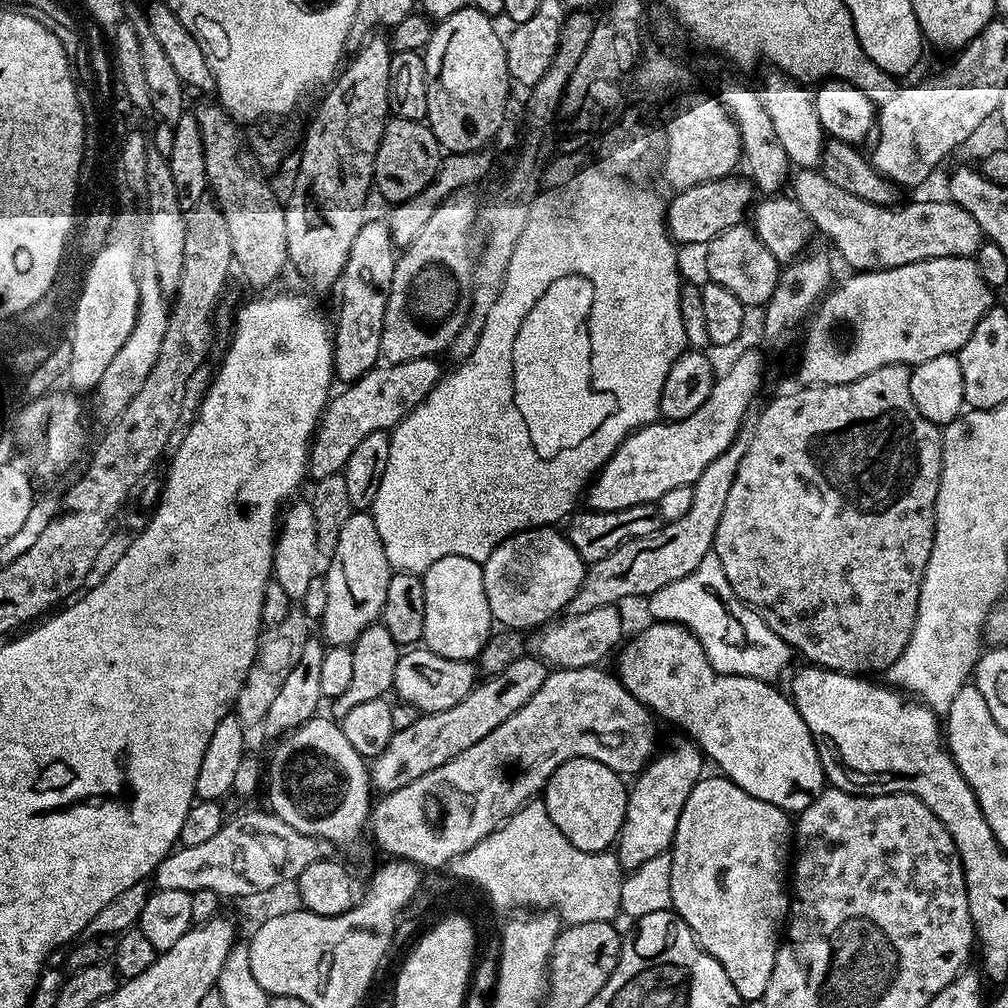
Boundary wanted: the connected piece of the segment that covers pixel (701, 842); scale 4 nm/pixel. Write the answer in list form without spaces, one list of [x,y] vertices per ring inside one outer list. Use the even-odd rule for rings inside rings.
[[[723,774],[715,775],[705,775],[696,783],[678,820],[678,828],[675,830],[675,838],[670,849],[672,858],[670,878],[672,908],[676,915],[681,916],[686,922],[686,926],[690,926],[690,930],[696,936],[700,947],[705,948],[720,963],[722,970],[726,970],[726,978],[730,978],[730,982],[734,982],[734,990],[738,990],[741,1001],[756,1000],[756,1002],[760,1002],[764,999],[766,982],[770,982],[770,970],[774,970],[776,949],[780,946],[780,935],[785,931],[788,919],[790,907],[790,841],[794,836],[794,824],[789,813],[782,811],[778,806],[774,806],[770,802],[762,802],[762,798],[754,798],[750,794],[746,794],[746,790],[742,790]]]

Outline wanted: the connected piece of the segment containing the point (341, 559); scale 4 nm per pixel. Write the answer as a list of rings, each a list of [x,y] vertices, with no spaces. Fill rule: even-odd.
[[[353,510],[350,518],[338,534],[338,546],[334,546],[334,558],[328,571],[323,573],[326,582],[326,610],[318,621],[323,639],[332,646],[351,646],[362,630],[381,619],[386,602],[386,586],[393,569],[388,566],[382,538],[378,538],[378,526],[374,526],[371,511]]]

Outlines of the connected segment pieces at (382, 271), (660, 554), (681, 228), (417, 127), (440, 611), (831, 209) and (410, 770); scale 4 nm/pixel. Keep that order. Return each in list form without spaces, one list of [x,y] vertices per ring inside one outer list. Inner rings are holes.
[[[369,218],[355,235],[338,283],[340,317],[336,324],[334,320],[332,337],[332,370],[337,381],[351,382],[362,378],[362,374],[377,367],[381,359],[382,322],[397,255],[383,219]]]
[[[755,419],[745,420],[744,425],[738,430],[738,434],[730,442],[728,449],[722,454],[718,454],[718,458],[714,458],[714,462],[710,462],[710,466],[706,466],[706,470],[702,470],[702,474],[692,485],[694,506],[690,506],[690,510],[683,518],[661,523],[660,528],[654,534],[646,534],[642,538],[628,540],[610,554],[606,554],[606,558],[591,561],[587,565],[582,578],[582,586],[578,586],[578,594],[574,594],[574,598],[568,603],[566,609],[568,616],[577,616],[586,614],[590,610],[598,610],[598,606],[619,605],[620,600],[628,600],[631,596],[647,598],[652,593],[662,590],[662,586],[666,586],[670,582],[678,582],[678,578],[686,578],[686,574],[690,574],[696,569],[698,562],[702,562],[702,558],[706,558],[706,554],[712,551],[714,534],[718,530],[718,521],[722,519],[722,510],[726,507],[730,486],[734,486],[734,474],[738,474],[738,462],[742,462],[742,454],[746,454],[746,450],[750,447],[750,438],[754,438],[755,425]]]
[[[731,176],[695,184],[677,191],[673,196],[675,197],[669,199],[665,209],[669,235],[675,243],[682,246],[683,244],[706,246],[722,230],[745,221],[753,203],[754,188],[747,179],[740,180],[738,176]]]
[[[389,119],[384,126],[382,142],[378,146],[376,155],[375,191],[380,191],[392,206],[414,198],[436,179],[441,159],[440,143],[437,142],[436,135],[432,133],[427,123],[419,120]]]
[[[461,556],[438,558],[438,562],[434,562],[434,566],[430,566],[422,573],[422,579],[426,594],[426,622],[424,623],[423,643],[434,654],[438,654],[442,658],[475,661],[479,657],[480,651],[484,649],[488,637],[494,632],[492,611],[486,602],[484,569],[481,561]]]
[[[801,168],[791,177],[790,192],[802,210],[806,210],[813,229],[836,247],[835,255],[840,255],[852,270],[897,268],[947,256],[972,258],[986,240],[978,222],[948,198],[883,208],[846,194],[846,190],[834,186],[834,182],[812,168]]]
[[[525,654],[500,672],[484,678],[476,687],[458,702],[458,706],[450,706],[450,710],[421,714],[412,726],[398,729],[392,733],[390,746],[382,750],[370,764],[370,779],[377,793],[387,794],[422,778],[422,774],[430,774],[430,770],[438,770],[450,758],[462,754],[462,750],[474,746],[474,742],[486,738],[486,734],[495,727],[506,722],[515,710],[521,709],[526,702],[538,692],[539,687],[548,677],[549,665],[540,657]]]

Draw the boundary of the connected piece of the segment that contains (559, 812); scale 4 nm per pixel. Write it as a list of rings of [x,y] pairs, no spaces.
[[[570,758],[554,770],[544,785],[542,799],[558,828],[578,848],[586,852],[606,852],[615,845],[624,820],[626,780],[621,773],[594,762],[594,758]]]

